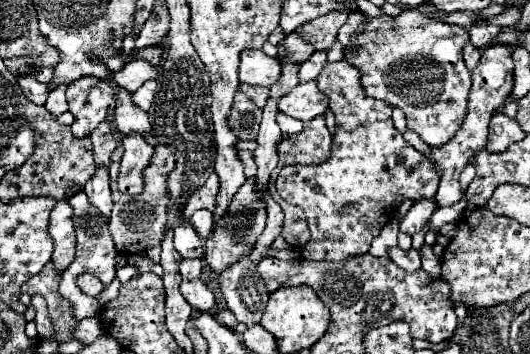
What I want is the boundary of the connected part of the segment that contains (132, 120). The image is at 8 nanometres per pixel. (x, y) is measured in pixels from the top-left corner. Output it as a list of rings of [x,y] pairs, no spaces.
[[[116,104],[116,112],[114,112],[114,118],[116,118],[116,126],[118,130],[128,136],[132,134],[132,126],[136,126],[138,134],[142,134],[144,138],[148,138],[148,144],[156,146],[156,140],[152,136],[152,124],[150,124],[150,118],[148,118],[148,112],[140,110],[136,104]]]

